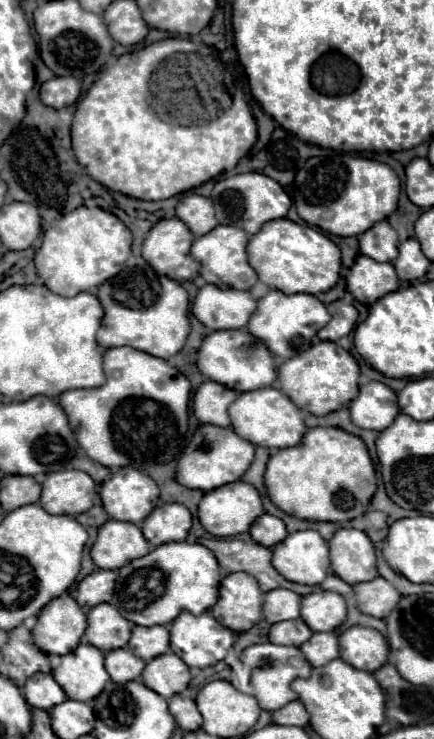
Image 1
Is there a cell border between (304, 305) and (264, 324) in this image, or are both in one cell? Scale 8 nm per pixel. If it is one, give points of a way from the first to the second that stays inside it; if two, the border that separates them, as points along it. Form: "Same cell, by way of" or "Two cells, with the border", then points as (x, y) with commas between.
Same cell, by way of (282, 315)

